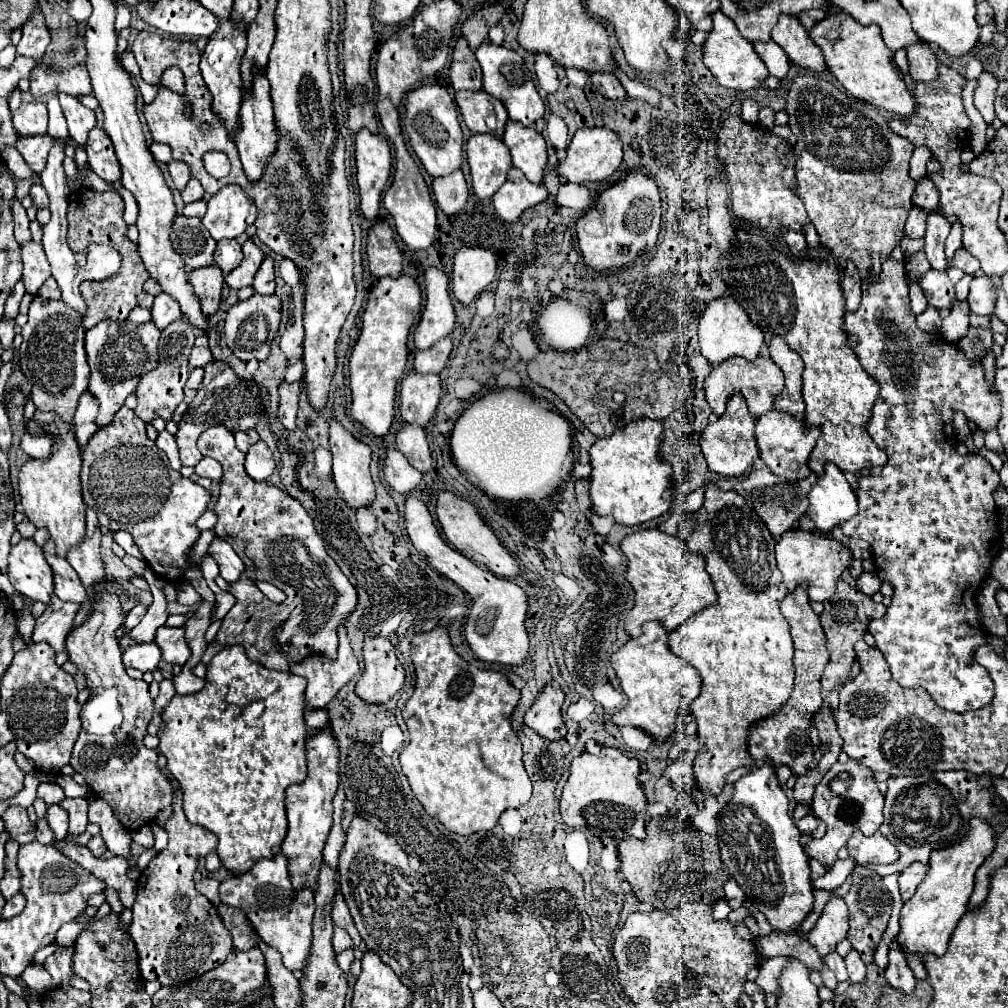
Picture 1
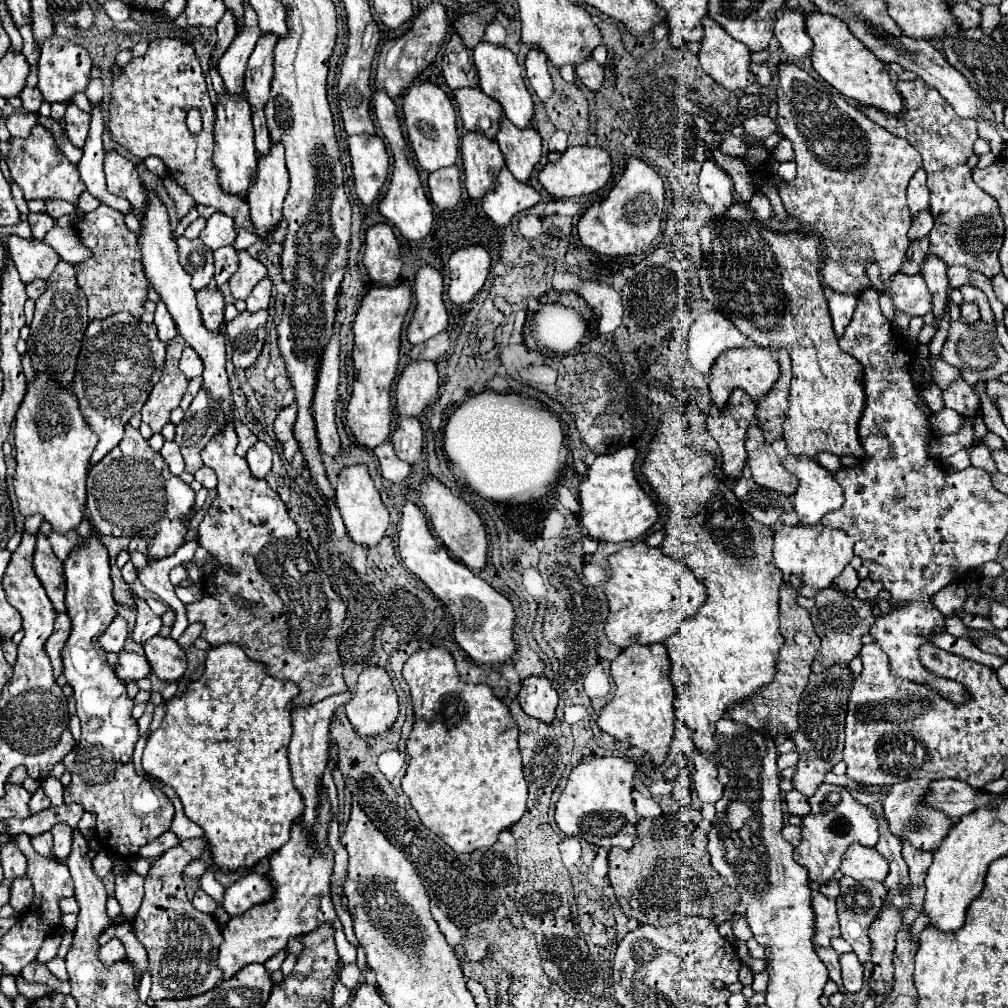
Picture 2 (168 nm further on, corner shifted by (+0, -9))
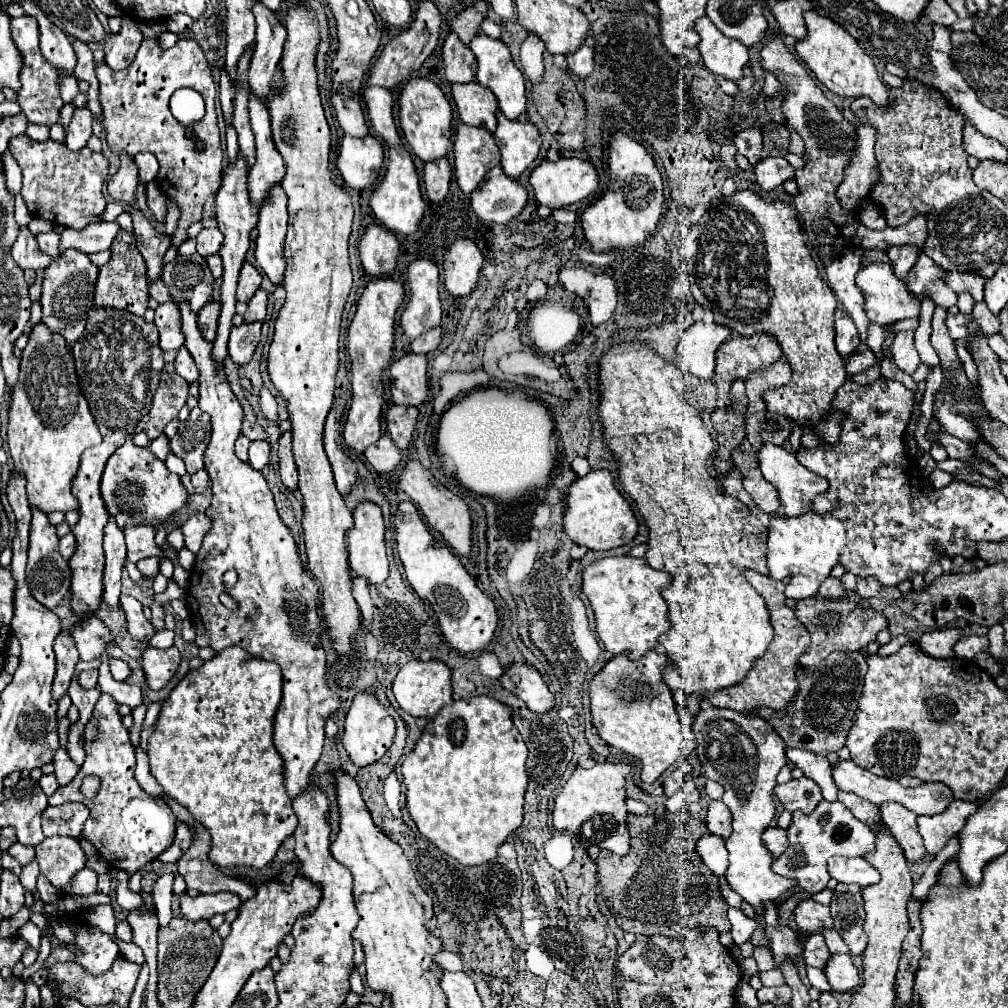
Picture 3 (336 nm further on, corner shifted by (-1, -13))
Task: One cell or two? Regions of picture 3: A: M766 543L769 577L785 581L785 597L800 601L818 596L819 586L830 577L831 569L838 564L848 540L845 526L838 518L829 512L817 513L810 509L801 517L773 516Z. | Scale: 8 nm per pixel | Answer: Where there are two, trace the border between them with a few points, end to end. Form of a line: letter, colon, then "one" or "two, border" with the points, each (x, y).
A: one

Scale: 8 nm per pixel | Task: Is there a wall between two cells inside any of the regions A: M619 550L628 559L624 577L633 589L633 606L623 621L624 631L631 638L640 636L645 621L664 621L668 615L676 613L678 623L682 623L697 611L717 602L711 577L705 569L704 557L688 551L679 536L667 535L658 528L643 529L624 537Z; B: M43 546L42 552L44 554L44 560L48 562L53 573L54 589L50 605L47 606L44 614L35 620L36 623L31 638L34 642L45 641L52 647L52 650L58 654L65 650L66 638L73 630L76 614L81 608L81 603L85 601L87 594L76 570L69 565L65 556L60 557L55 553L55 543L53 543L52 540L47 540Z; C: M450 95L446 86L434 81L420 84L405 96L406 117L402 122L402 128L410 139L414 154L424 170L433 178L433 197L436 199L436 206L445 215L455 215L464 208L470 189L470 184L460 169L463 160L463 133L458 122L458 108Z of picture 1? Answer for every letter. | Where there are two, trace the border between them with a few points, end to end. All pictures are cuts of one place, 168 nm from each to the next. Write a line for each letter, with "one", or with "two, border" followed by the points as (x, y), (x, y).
A: one
B: two, border (53, 595), (62, 600), (80, 604)
C: two, border (459, 168), (457, 167), (450, 173), (432, 177)

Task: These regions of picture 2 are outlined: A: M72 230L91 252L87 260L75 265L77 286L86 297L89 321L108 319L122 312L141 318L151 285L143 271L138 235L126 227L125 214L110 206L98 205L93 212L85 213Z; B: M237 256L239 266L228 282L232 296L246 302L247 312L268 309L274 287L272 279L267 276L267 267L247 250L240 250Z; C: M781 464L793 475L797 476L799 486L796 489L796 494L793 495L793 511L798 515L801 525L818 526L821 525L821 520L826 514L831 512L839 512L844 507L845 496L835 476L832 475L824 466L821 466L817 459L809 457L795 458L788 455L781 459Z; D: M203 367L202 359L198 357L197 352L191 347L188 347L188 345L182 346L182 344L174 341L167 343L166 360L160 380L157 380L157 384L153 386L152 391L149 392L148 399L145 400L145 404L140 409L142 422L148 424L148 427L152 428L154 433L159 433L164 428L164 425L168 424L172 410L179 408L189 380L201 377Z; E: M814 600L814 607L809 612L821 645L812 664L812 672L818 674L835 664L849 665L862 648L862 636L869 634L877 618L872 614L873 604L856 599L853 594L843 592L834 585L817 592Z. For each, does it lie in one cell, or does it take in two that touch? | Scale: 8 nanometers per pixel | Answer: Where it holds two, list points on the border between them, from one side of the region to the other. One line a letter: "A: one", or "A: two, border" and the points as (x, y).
A: one
B: two, border (266, 275), (253, 286), (245, 301)
C: one
D: two, border (185, 346), (182, 349), (178, 366), (188, 381)
E: one

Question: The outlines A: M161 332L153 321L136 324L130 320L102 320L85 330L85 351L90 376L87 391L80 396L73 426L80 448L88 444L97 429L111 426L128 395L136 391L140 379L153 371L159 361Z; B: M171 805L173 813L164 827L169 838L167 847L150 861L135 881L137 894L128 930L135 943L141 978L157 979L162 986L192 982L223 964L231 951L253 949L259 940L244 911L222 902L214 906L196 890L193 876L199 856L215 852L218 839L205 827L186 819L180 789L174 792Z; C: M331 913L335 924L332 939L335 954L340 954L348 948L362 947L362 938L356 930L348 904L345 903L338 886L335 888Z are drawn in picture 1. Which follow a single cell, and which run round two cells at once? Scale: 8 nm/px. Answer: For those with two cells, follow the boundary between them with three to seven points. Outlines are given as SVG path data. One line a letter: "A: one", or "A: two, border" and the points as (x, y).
A: two, border (87, 389), (96, 400), (96, 413), (92, 421), (98, 428)
B: two, border (217, 906), (216, 910), (230, 932), (233, 949)
C: two, border (335, 926), (340, 926), (355, 946)

